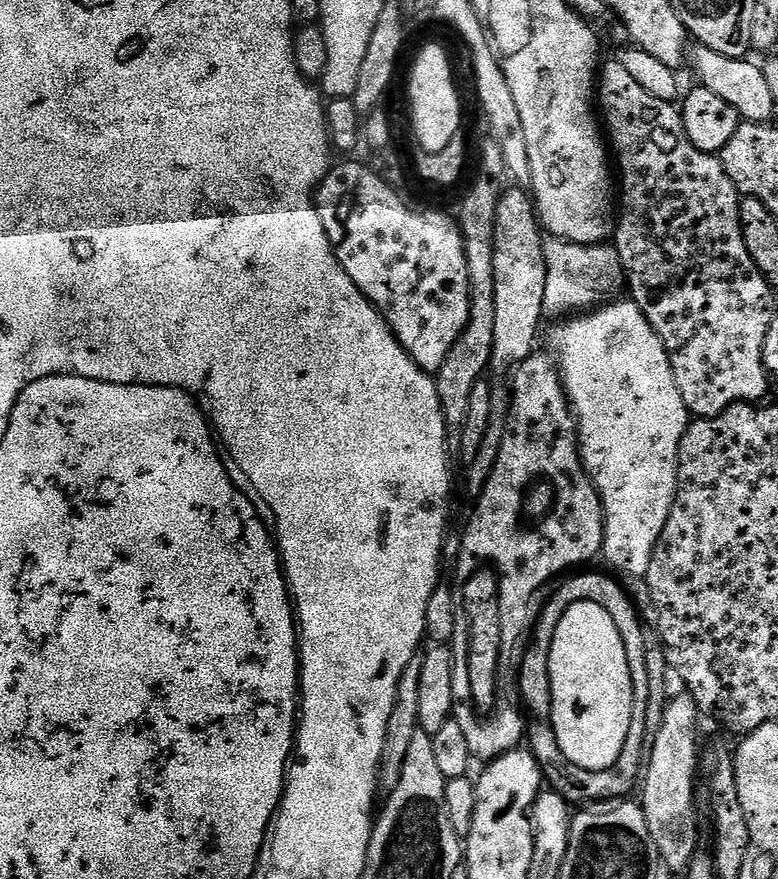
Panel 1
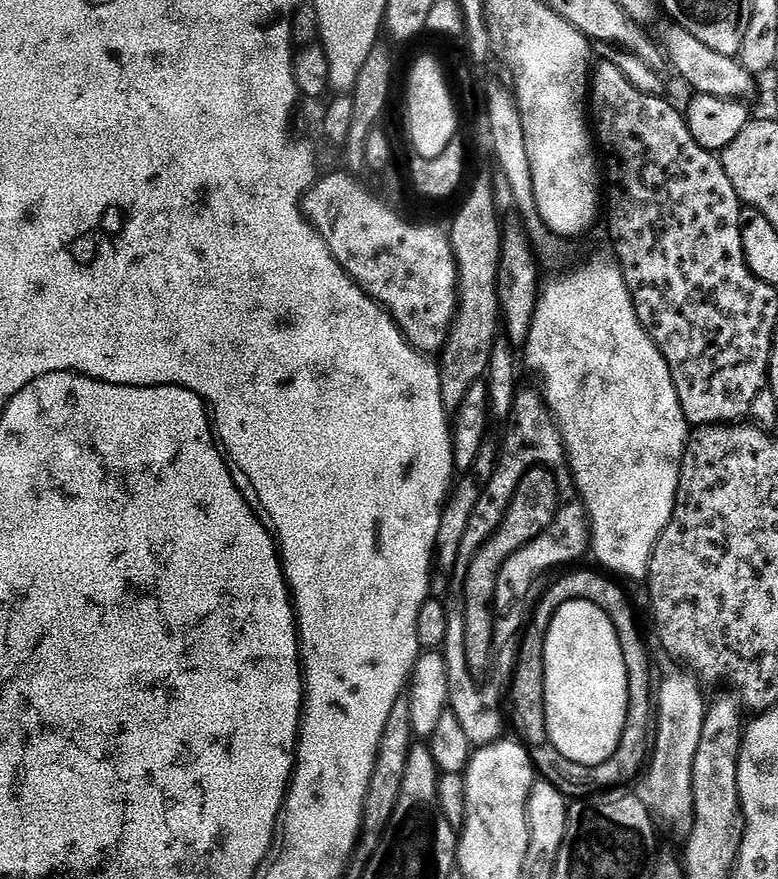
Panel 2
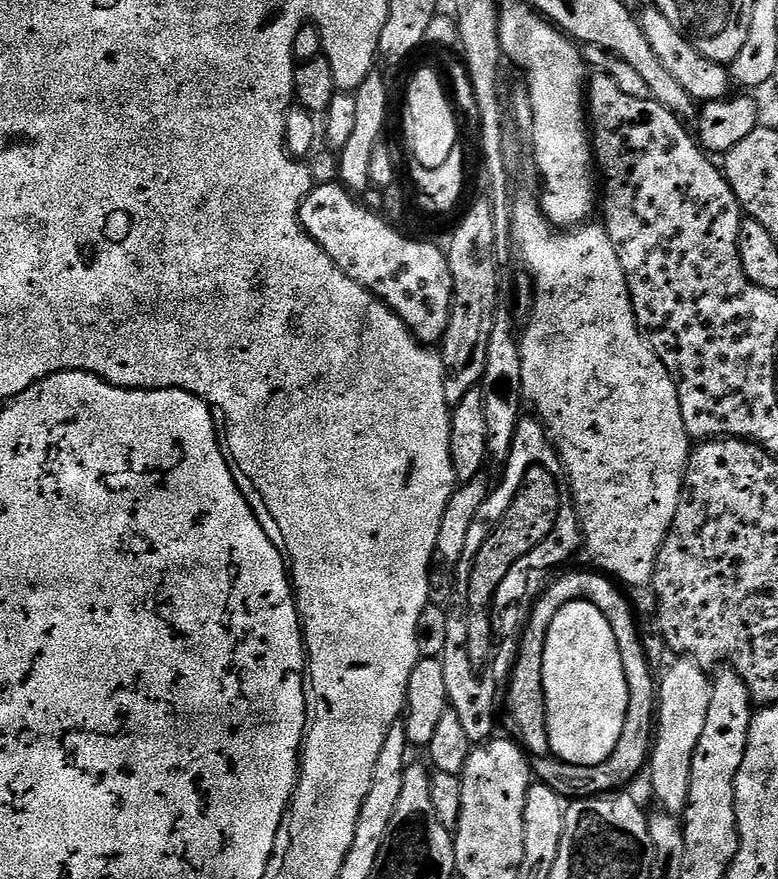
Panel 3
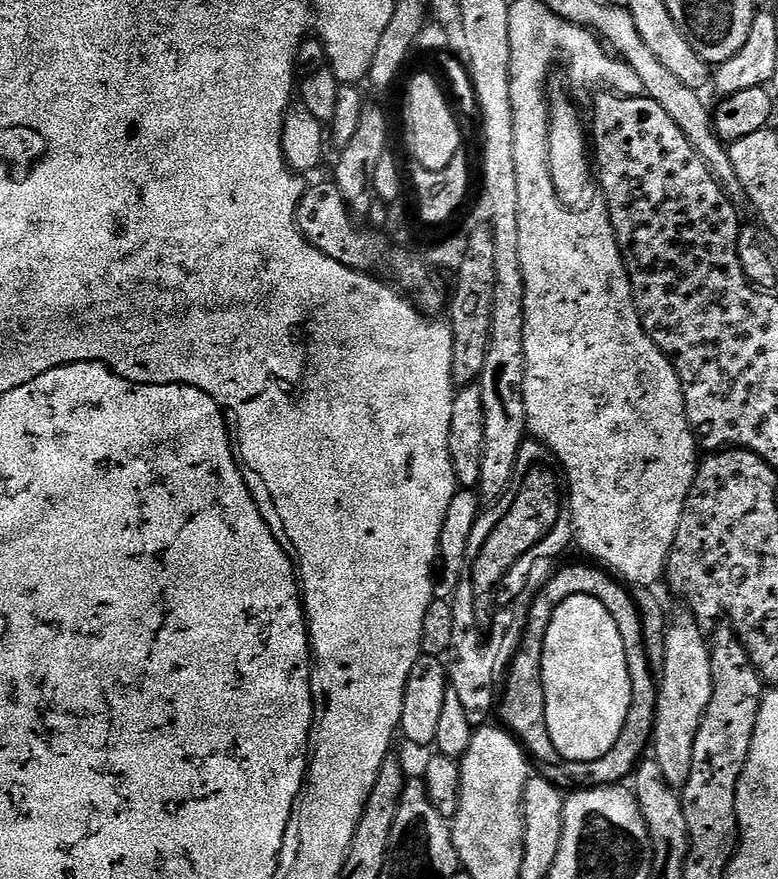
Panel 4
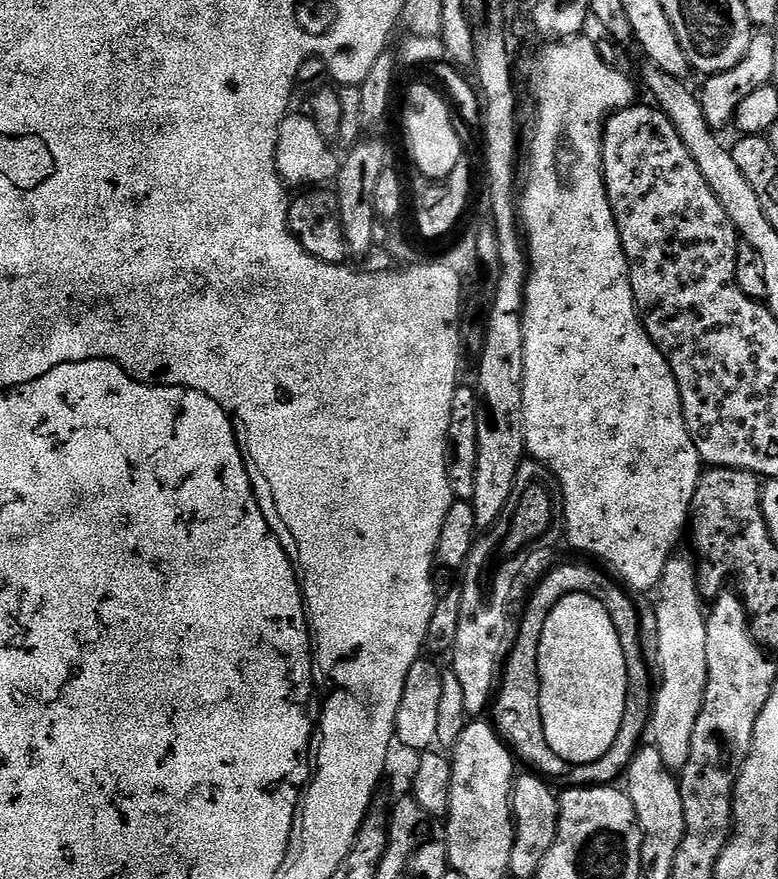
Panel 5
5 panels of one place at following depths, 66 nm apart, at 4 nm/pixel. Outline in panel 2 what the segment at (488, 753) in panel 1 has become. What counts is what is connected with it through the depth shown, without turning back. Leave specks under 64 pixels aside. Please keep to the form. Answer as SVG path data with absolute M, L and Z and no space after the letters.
M456 598L456 601L452 604L452 609L448 612L449 628L444 632L444 645L442 645L446 670L450 678L448 706L454 714L454 718L458 718L458 723L462 726L462 731L466 734L466 738L470 738L473 747L486 748L491 744L495 744L505 735L504 720L506 724L506 716L505 713L503 716L500 712L488 712L488 704L484 701L483 694L480 693L481 685L473 678L466 666L465 614L466 606L463 599Z

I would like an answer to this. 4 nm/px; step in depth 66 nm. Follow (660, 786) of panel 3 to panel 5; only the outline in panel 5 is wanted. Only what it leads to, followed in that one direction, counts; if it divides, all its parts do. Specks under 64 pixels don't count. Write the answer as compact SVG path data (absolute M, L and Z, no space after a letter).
M679 554L669 559L654 596L662 678L657 687L660 689L656 692L656 705L650 708L650 736L656 739L654 746L662 754L662 762L673 770L684 768L690 758L690 738L694 738L694 722L702 710L708 677L706 612L703 607L700 609L702 597L696 585L696 569L689 557L688 560Z

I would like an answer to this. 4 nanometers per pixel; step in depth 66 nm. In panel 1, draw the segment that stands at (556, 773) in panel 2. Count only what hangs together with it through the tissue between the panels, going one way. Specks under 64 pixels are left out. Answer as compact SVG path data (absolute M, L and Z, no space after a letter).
M551 723L536 724L527 729L526 744L530 749L536 764L540 768L541 777L546 781L547 787L556 792L563 800L572 806L588 806L591 800L608 800L604 802L616 802L621 798L628 798L632 791L637 791L642 780L642 742L645 735L641 735L638 728L628 735L626 746L622 746L622 754L618 754L618 762L607 772L587 772L578 766L574 766L560 753L560 747L556 744L556 735Z

